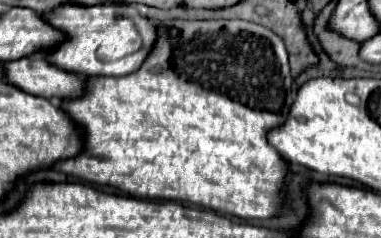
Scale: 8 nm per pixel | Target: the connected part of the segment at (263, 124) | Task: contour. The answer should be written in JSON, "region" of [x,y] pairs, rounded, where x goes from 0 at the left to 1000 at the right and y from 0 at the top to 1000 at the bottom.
{"region":[[[454,80],[449,113],[412,105],[407,189],[396,197],[375,273],[339,315],[323,324],[223,324],[223,382],[197,416],[165,416],[155,450],[213,534],[218,559],[218,634],[186,668],[155,668],[139,710],[239,761],[260,777],[302,786],[344,828],[375,836],[438,836],[438,845],[486,845],[507,861],[528,861],[591,903],[622,903],[633,920],[701,920],[727,895],[732,870],[732,794],[753,718],[748,668],[701,601],[701,550],[748,508],[759,450],[769,433],[764,374],[764,307],[743,164],[717,139],[706,113],[638,88],[638,80],[554,80],[554,88],[491,88]]]}

